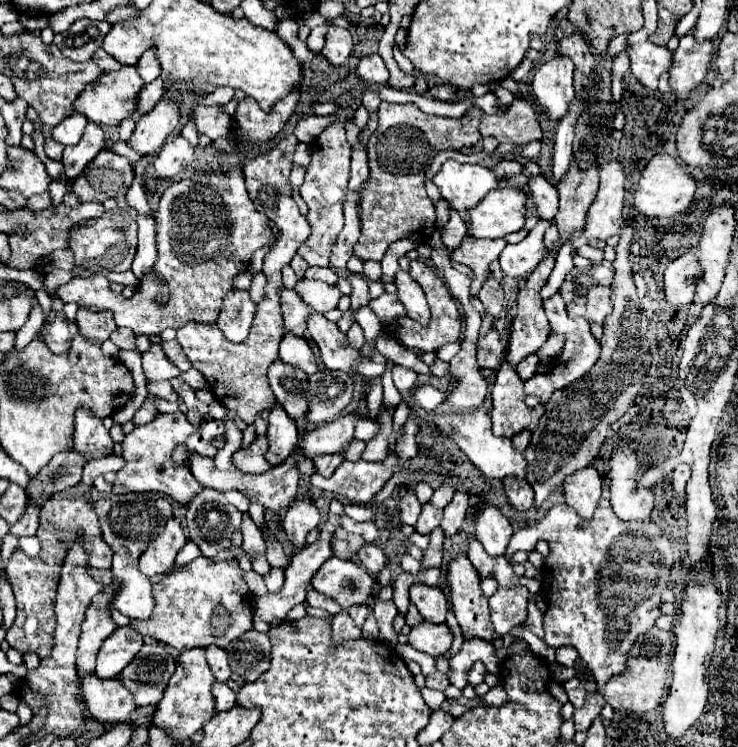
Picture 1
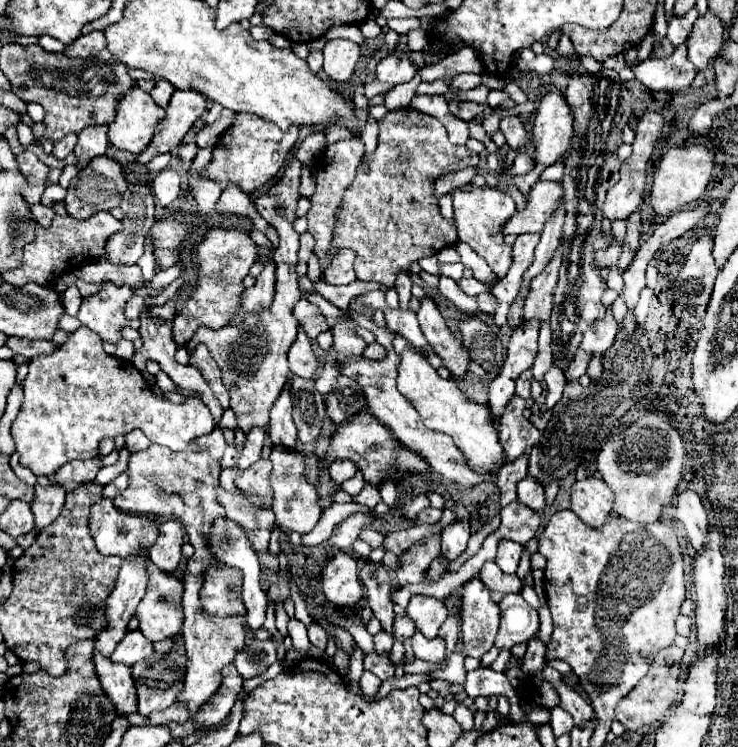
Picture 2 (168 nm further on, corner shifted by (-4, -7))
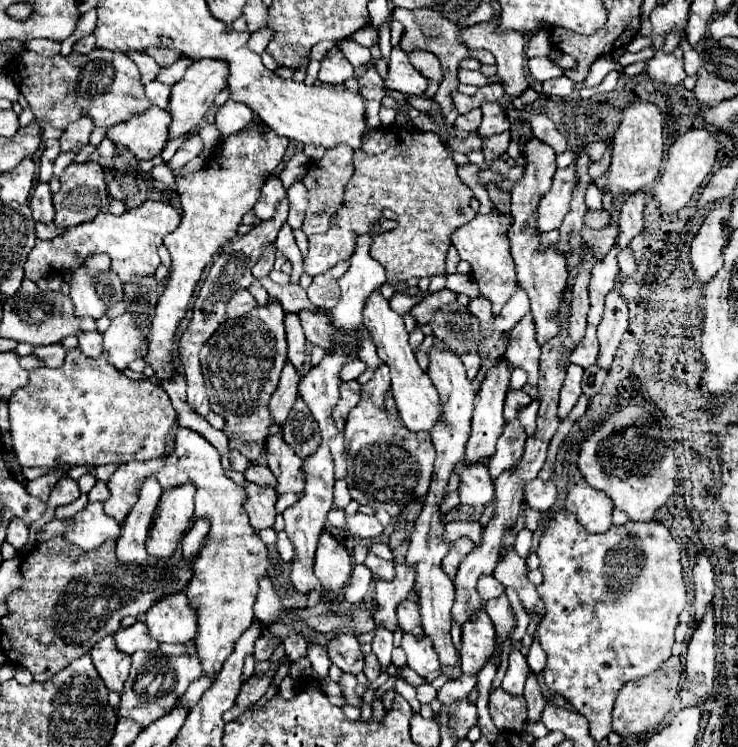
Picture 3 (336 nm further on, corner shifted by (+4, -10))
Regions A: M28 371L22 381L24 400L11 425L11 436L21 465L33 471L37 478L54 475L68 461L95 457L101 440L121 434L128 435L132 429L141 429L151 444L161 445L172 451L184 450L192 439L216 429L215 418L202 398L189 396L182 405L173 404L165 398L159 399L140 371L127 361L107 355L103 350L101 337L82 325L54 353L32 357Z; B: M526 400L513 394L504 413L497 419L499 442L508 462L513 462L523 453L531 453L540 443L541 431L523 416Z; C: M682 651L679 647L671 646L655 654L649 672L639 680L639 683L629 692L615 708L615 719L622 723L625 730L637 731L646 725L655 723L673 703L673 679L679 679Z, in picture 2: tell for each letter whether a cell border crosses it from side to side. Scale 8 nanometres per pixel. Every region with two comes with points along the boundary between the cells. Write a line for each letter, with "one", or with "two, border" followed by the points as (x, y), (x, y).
A: one
B: one
C: one

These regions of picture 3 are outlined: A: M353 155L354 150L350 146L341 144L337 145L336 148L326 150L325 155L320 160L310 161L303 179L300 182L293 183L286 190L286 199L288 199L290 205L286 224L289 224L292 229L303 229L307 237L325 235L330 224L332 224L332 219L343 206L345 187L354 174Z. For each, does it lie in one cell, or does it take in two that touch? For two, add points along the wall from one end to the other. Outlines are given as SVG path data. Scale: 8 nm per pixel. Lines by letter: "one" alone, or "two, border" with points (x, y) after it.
A: two, border (302, 181), (307, 194), (307, 204), (301, 223), (302, 228)

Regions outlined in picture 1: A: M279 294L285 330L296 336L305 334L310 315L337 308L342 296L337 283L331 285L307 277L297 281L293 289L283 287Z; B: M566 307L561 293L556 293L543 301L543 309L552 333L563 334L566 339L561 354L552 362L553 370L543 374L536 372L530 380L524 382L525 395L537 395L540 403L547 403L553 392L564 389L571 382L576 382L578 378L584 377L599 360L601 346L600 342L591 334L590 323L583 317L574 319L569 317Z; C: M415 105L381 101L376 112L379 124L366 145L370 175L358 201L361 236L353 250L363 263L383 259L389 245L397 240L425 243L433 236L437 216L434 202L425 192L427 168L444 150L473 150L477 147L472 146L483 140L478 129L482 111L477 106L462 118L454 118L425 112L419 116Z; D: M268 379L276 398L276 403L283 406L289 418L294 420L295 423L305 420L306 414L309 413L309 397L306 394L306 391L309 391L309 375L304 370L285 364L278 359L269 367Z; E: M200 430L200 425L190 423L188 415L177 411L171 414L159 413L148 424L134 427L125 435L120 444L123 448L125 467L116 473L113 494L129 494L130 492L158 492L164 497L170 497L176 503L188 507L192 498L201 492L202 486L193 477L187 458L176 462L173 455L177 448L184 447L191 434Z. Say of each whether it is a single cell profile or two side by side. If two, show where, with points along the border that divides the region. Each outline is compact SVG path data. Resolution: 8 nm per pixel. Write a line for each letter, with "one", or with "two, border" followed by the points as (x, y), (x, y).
A: two, border (294, 289), (304, 301), (316, 311)
B: one
C: one
D: one
E: one

